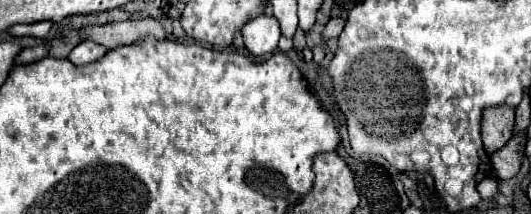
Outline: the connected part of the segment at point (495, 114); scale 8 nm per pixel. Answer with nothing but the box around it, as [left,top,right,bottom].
[482,106,514,154]

